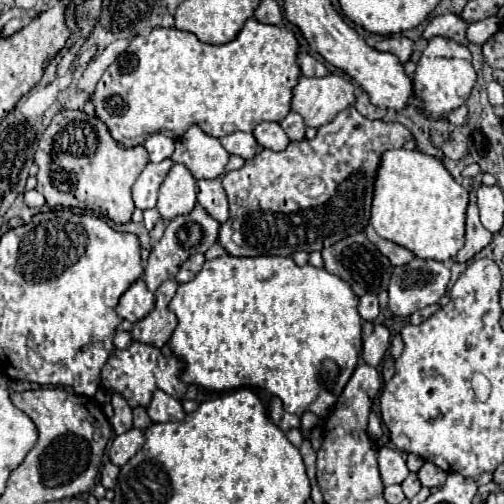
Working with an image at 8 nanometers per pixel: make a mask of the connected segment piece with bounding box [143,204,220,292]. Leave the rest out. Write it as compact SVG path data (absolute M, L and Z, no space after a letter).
M196 204L194 210L188 214L188 216L178 216L174 218L166 230L164 230L164 236L160 238L160 242L152 248L150 252L150 258L146 261L144 267L144 276L143 279L146 282L148 289L151 292L156 292L158 286L170 278L174 278L180 270L180 266L188 260L190 254L194 252L206 252L218 238L218 228L220 224L200 206Z

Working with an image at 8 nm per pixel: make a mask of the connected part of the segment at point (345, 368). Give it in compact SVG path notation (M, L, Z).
M224 254L220 258L204 262L204 266L196 274L196 278L178 286L176 296L168 304L168 308L178 318L178 326L170 338L170 350L178 360L184 362L184 370L182 370L180 378L186 384L202 386L202 388L213 392L229 392L240 387L260 388L260 390L266 390L270 396L280 398L286 412L292 412L298 416L302 416L304 412L314 412L318 416L324 416L336 404L336 400L342 394L346 382L350 380L354 368L358 366L358 356L362 350L362 326L360 326L360 314L358 314L356 306L358 306L358 298L356 298L356 294L352 294L352 288L342 278L336 278L334 274L326 272L324 268L314 268L310 264L296 266L294 260L288 256L236 258L236 256Z

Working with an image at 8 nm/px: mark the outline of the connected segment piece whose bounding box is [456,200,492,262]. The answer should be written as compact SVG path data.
M470 200L468 210L466 210L466 244L464 248L456 254L456 262L468 262L472 256L476 256L482 248L486 248L492 242L492 232L488 232L476 210L476 202Z

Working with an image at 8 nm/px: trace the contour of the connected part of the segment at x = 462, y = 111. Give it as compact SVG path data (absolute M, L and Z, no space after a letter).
M466 105L458 107L456 110L453 110L448 115L448 121L456 126L461 126L467 122L468 119L468 109Z

